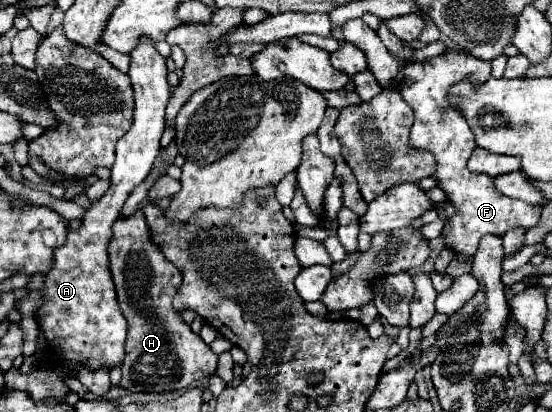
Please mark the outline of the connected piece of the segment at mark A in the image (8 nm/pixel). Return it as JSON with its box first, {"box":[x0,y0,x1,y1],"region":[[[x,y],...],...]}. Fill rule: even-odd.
{"box":[37,40,171,368],"region":[[[139,40],[139,44],[129,52],[131,56],[131,66],[129,66],[129,78],[133,84],[133,92],[135,92],[135,116],[133,116],[133,126],[129,128],[129,132],[117,142],[117,160],[111,168],[111,186],[109,190],[97,200],[93,202],[85,216],[83,216],[83,224],[79,230],[69,232],[67,242],[59,248],[55,248],[53,252],[53,266],[47,272],[47,280],[45,280],[45,304],[41,306],[41,310],[37,312],[43,318],[43,332],[45,338],[51,340],[59,340],[59,346],[63,350],[63,358],[69,362],[57,362],[55,358],[51,358],[51,366],[53,364],[63,364],[63,366],[77,366],[83,362],[91,362],[93,368],[101,368],[101,366],[115,366],[123,362],[125,356],[125,336],[127,336],[127,320],[119,310],[117,304],[117,296],[115,296],[115,286],[111,280],[111,272],[109,272],[109,256],[107,256],[107,246],[111,240],[111,228],[113,222],[119,218],[119,212],[127,200],[127,196],[131,194],[131,190],[141,184],[149,172],[151,166],[161,150],[161,134],[165,128],[165,106],[167,100],[171,96],[171,86],[167,82],[167,66],[165,66],[165,58],[157,52],[155,48],[155,40]]]}

